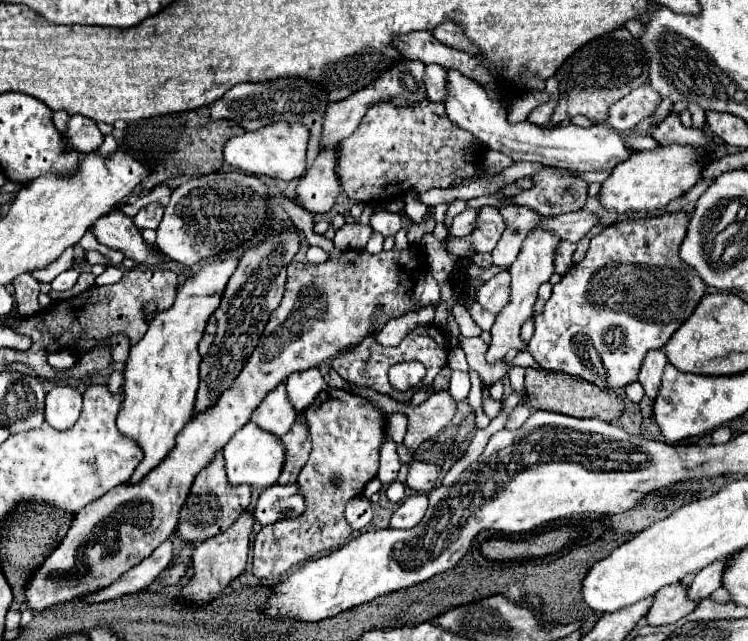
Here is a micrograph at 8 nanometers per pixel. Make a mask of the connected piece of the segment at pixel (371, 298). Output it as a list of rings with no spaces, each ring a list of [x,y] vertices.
[[[409,245],[407,249],[393,247],[391,251],[381,251],[377,255],[371,255],[365,247],[361,249],[347,249],[341,253],[337,261],[325,261],[325,263],[291,263],[287,269],[287,283],[285,283],[285,295],[281,305],[271,313],[261,341],[257,343],[257,349],[251,353],[249,361],[245,363],[245,369],[237,375],[237,381],[219,397],[217,405],[211,407],[205,413],[199,413],[193,417],[183,431],[177,435],[173,453],[157,465],[157,469],[151,469],[147,473],[145,481],[137,485],[119,485],[117,489],[111,489],[105,493],[105,497],[99,497],[97,501],[85,505],[73,519],[73,525],[61,545],[45,559],[45,563],[33,573],[25,595],[27,603],[33,611],[43,611],[55,603],[67,603],[77,597],[83,597],[85,593],[99,591],[113,581],[117,581],[123,573],[133,569],[141,559],[149,557],[151,551],[161,545],[165,539],[171,537],[171,533],[177,527],[181,505],[185,503],[185,497],[191,489],[191,483],[211,459],[213,455],[223,449],[223,445],[233,437],[237,429],[241,429],[251,413],[259,407],[265,393],[275,389],[279,383],[285,381],[285,377],[293,371],[303,371],[309,367],[317,367],[323,361],[335,357],[339,351],[355,347],[363,341],[367,335],[379,333],[379,329],[395,317],[401,317],[403,313],[417,311],[423,305],[419,305],[413,299],[413,289],[417,279],[427,269],[425,253],[419,245]]]

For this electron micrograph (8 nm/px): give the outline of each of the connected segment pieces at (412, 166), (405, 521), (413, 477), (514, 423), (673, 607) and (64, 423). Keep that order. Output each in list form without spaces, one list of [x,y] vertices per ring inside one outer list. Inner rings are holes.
[[[385,101],[381,105],[373,105],[373,109],[369,109],[359,125],[359,129],[353,131],[353,135],[349,135],[345,141],[341,141],[339,145],[339,181],[341,181],[341,189],[353,199],[353,201],[367,201],[367,203],[377,203],[389,197],[401,197],[407,191],[429,191],[433,187],[439,189],[447,189],[451,185],[455,185],[455,179],[471,179],[477,169],[479,163],[483,159],[483,155],[487,149],[483,149],[481,141],[477,137],[473,137],[467,129],[461,129],[459,125],[453,125],[453,121],[449,121],[443,103],[433,103],[433,101],[417,101],[417,103],[407,103],[403,107]]]
[[[411,495],[393,513],[391,527],[393,529],[409,529],[423,519],[425,511],[427,511],[427,495]]]
[[[413,461],[409,467],[409,475],[407,475],[407,487],[417,493],[429,493],[431,487],[435,485],[439,473],[441,473],[441,469],[437,465]]]
[[[517,405],[517,407],[509,413],[507,423],[505,423],[505,429],[519,429],[519,427],[529,419],[529,415],[531,415],[531,411],[529,411],[527,405]]]
[[[679,581],[677,585],[667,585],[659,593],[655,593],[655,601],[647,613],[649,625],[667,625],[675,623],[687,613],[691,613],[701,601],[693,601],[687,597],[687,587]]]
[[[55,385],[45,397],[45,421],[65,431],[75,425],[81,413],[81,393],[75,387]]]

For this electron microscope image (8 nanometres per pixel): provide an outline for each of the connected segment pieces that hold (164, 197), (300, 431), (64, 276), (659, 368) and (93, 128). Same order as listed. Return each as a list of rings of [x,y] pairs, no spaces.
[[[155,187],[151,193],[139,197],[141,205],[137,205],[137,209],[141,209],[141,207],[147,205],[147,203],[153,203],[153,201],[157,201],[157,203],[161,203],[161,205],[167,205],[167,203],[169,203],[169,197],[171,197],[171,189],[169,189],[169,187]]]
[[[303,413],[293,423],[293,429],[287,435],[283,435],[283,441],[285,441],[285,447],[287,447],[287,459],[285,459],[285,467],[281,471],[279,483],[291,485],[291,483],[297,481],[297,475],[303,469],[303,465],[307,463],[307,457],[311,453],[309,427],[303,419]]]
[[[69,269],[69,271],[61,273],[61,275],[57,275],[57,277],[53,279],[51,287],[53,287],[55,291],[67,291],[67,289],[71,289],[71,287],[77,283],[77,277],[79,277],[79,273],[77,273],[75,269]]]
[[[661,349],[659,351],[649,351],[643,365],[641,365],[639,383],[643,385],[645,395],[651,397],[651,399],[655,399],[655,395],[659,393],[661,375],[663,375],[665,365],[667,365],[667,357],[665,357],[665,353]]]
[[[71,115],[63,131],[63,141],[67,143],[67,149],[89,153],[99,149],[99,145],[103,143],[103,133],[97,129],[97,123],[89,117]]]

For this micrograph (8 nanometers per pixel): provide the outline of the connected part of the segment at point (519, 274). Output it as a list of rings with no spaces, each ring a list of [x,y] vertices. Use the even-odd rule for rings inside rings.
[[[533,229],[529,237],[525,239],[525,245],[521,245],[521,253],[517,261],[511,265],[511,301],[505,305],[505,309],[497,315],[497,321],[491,329],[491,345],[487,351],[487,361],[495,363],[497,359],[503,359],[505,353],[513,347],[523,345],[521,339],[521,325],[527,321],[527,317],[533,315],[533,303],[537,297],[537,289],[549,281],[549,277],[555,273],[555,251],[559,247],[561,239],[555,233],[549,233],[545,229]]]

